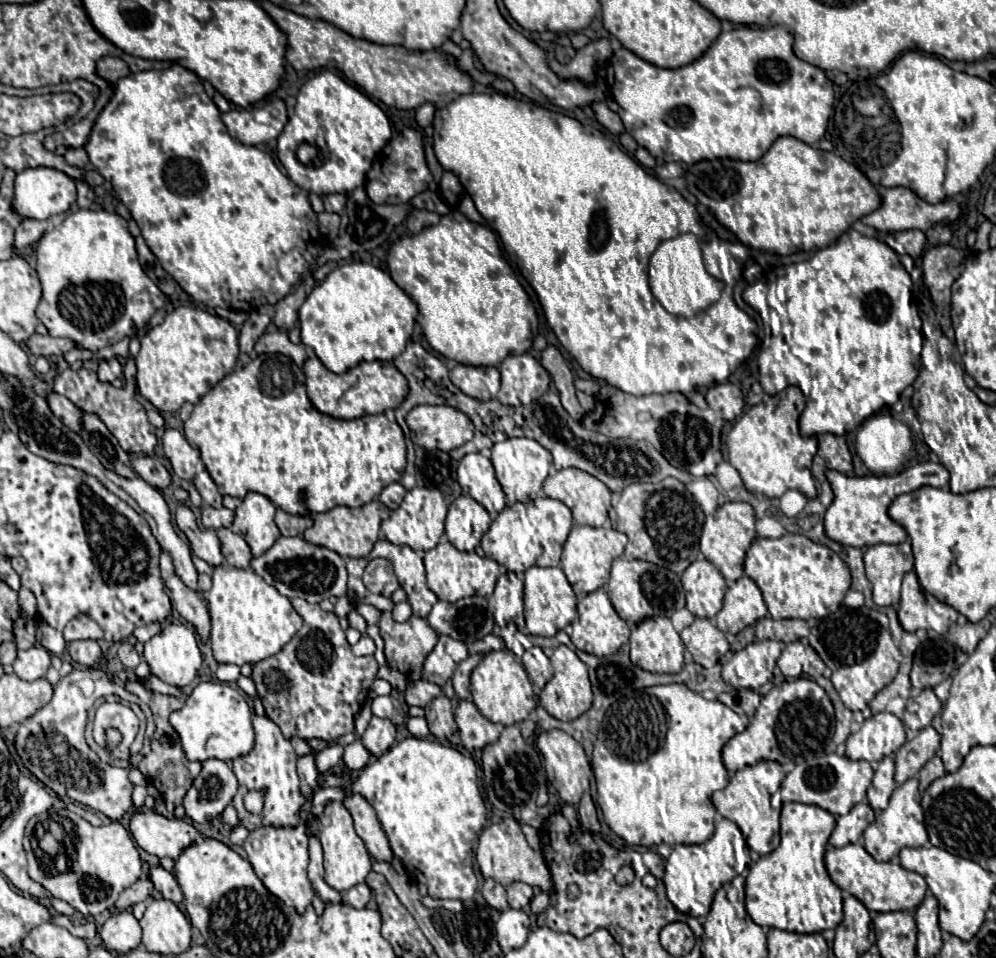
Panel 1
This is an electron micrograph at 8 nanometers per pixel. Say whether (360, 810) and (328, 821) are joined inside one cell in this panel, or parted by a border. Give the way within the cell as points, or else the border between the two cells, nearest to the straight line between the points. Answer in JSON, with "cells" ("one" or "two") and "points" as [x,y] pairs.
{"cells":"two","points":[[341,799],[345,808],[353,817],[355,830],[363,839],[363,842],[365,842],[365,846],[373,860]]}

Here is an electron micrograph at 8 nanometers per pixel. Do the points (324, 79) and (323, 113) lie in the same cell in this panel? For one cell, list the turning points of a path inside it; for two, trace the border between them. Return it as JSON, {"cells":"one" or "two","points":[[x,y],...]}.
{"cells":"one","points":[[322,105]]}

